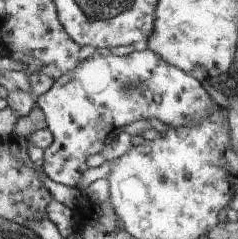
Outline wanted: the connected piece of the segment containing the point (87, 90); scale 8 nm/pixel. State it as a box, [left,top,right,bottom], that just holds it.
[35,48,220,188]

